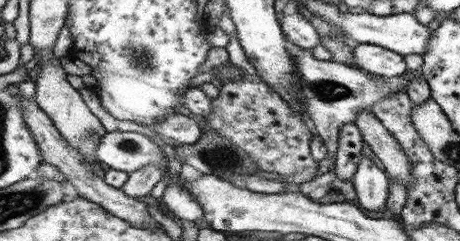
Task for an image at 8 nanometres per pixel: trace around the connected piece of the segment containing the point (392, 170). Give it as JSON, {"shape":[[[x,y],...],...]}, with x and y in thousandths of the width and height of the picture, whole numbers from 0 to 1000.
{"shape":[[[787,452],[770,510],[809,635],[830,668],[848,755],[872,759],[883,784],[893,747],[893,685],[878,622],[833,510],[802,452]]]}

